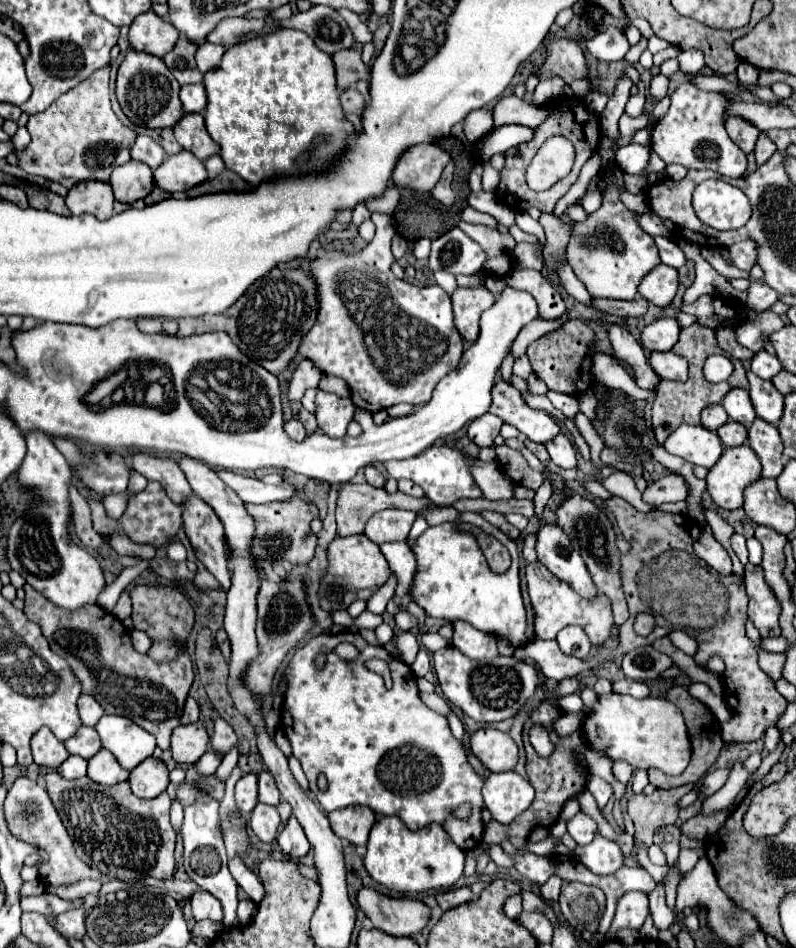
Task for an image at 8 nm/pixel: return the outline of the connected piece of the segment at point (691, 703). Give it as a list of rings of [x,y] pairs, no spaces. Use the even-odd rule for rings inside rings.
[[[673,686],[669,692],[667,692],[667,698],[683,712],[683,718],[685,718],[685,724],[689,728],[689,734],[691,734],[691,744],[693,744],[693,754],[691,754],[691,762],[689,766],[683,770],[683,774],[679,776],[667,776],[655,768],[649,770],[649,782],[659,788],[659,790],[669,790],[669,788],[675,788],[675,786],[681,786],[681,784],[691,784],[693,778],[701,778],[705,772],[707,772],[707,756],[717,756],[721,746],[723,746],[723,740],[721,740],[721,732],[719,732],[719,722],[717,718],[713,716],[713,712],[701,704],[699,700],[691,698],[687,688],[685,686]]]

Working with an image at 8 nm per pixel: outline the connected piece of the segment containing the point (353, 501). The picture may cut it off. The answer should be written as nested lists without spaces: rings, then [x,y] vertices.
[[[341,484],[337,498],[337,534],[361,534],[367,520],[385,508],[405,508],[421,512],[431,502],[427,498],[413,498],[407,494],[387,494],[383,488],[369,484]]]

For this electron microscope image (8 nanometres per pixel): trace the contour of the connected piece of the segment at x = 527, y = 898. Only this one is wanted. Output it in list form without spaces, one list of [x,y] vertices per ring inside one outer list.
[[[522,891],[522,906],[524,911],[535,911],[539,910],[543,912],[547,918],[549,918],[549,921],[553,925],[554,928],[557,928],[559,926],[559,919],[555,915],[552,907],[547,904],[543,899],[536,894],[534,894],[532,891]]]

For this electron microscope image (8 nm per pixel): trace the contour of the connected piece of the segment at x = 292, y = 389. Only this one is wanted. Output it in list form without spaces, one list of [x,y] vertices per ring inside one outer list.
[[[299,360],[293,370],[293,376],[289,380],[289,390],[287,390],[289,402],[299,402],[307,388],[317,388],[319,376],[321,376],[321,372],[313,366],[313,362]]]

